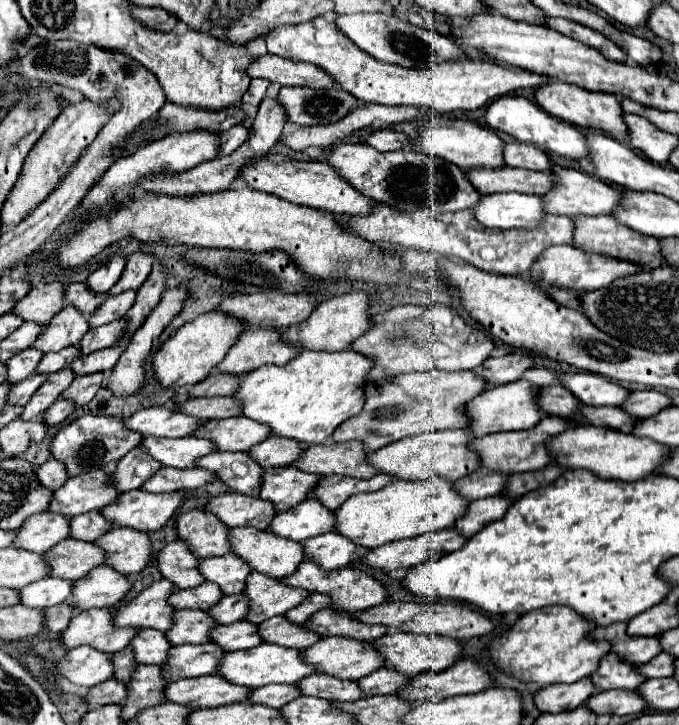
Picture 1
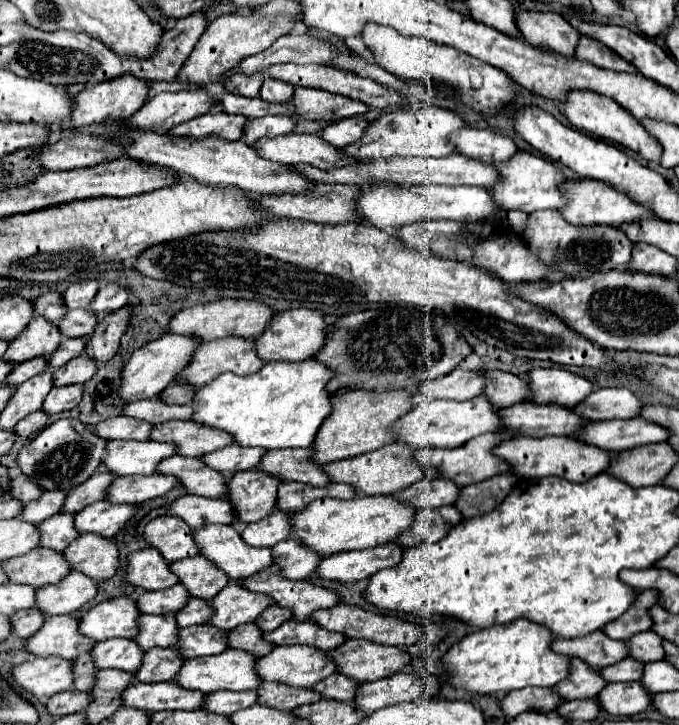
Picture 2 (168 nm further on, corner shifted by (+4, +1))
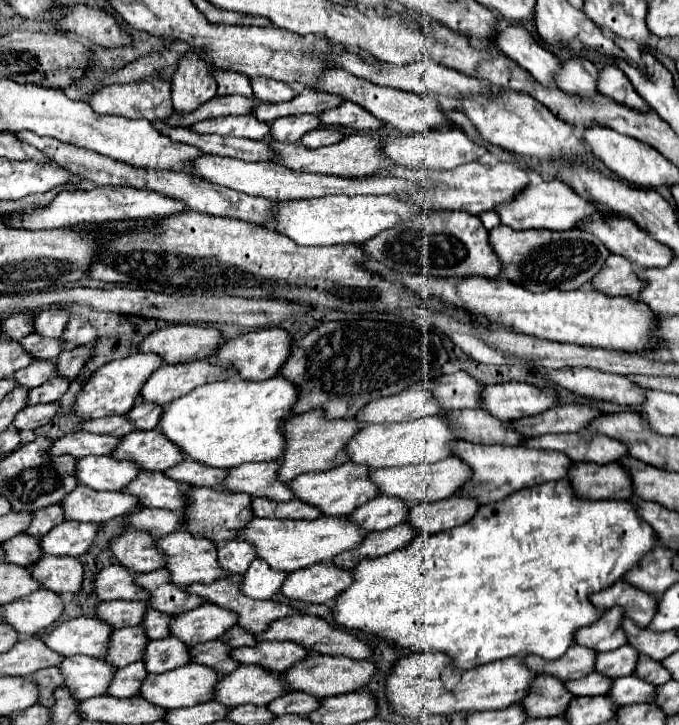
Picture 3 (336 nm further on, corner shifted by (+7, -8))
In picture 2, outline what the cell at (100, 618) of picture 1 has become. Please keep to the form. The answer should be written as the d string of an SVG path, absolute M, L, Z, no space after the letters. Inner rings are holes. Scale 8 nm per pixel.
M62 614L46 618L44 626L28 638L28 652L36 656L62 656L62 658L78 658L80 654L86 654L94 642L92 638L84 638L80 634L80 618Z

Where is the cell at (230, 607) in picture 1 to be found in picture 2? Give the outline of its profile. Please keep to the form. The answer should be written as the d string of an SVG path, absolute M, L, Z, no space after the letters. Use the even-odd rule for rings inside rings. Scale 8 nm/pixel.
M192 598L184 610L180 610L176 614L176 622L180 628L186 626L194 626L194 624L206 624L208 618L212 614L212 606L208 606L208 600L200 600L200 598Z

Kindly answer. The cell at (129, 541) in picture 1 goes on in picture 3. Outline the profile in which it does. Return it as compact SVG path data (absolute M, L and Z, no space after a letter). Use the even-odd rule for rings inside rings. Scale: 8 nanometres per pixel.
M45 555L31 565L31 577L47 591L53 593L77 593L83 581L83 565L77 557L53 557Z

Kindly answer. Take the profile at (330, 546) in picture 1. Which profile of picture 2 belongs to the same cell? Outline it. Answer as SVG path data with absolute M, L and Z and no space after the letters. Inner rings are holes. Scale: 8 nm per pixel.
M294 538L278 542L272 548L274 562L282 568L284 578L292 580L304 580L316 572L316 566L322 562L322 556L314 550L308 550L308 546L300 546Z

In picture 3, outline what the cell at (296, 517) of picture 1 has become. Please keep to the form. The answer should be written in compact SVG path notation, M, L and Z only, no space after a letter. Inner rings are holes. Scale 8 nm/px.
M241 539L227 541L217 551L217 561L219 561L221 569L227 571L229 575L245 573L245 569L249 567L249 563L253 559L255 559L255 549L249 543L241 541Z

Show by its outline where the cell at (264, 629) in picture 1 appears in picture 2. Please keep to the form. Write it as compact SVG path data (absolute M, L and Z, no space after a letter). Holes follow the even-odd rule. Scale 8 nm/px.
M242 624L234 630L228 632L228 646L230 648L242 648L250 654L254 654L256 658L262 658L264 654L268 654L268 650L274 650L276 646L272 646L272 642L264 642L264 632L254 624Z

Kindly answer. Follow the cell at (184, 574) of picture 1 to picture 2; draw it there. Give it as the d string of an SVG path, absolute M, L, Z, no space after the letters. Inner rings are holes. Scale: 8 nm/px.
M138 550L128 556L126 580L144 590L166 590L176 584L176 574L168 570L168 562L158 550Z

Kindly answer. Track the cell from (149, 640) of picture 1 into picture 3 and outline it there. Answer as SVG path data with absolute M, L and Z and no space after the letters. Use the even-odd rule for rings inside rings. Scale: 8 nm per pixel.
M85 655L63 659L59 671L63 675L63 687L69 689L71 697L77 701L105 695L115 673L115 669L103 659L93 659Z

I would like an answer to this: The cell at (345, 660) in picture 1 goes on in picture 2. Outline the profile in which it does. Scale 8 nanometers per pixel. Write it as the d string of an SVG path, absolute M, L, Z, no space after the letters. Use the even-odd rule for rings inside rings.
M276 646L256 662L256 670L264 680L312 688L336 672L336 662L314 646Z

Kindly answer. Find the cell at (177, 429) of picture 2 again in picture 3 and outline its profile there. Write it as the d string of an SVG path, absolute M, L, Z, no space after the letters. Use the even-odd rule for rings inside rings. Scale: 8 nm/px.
M155 429L133 431L131 435L121 437L117 451L111 451L111 457L117 461L133 461L147 471L165 471L185 459L181 451Z

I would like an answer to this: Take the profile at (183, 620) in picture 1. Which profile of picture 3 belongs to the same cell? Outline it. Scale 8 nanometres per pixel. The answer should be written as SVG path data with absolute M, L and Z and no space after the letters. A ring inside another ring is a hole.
M139 625L115 629L109 637L109 651L105 653L105 661L113 667L125 667L129 663L135 663L143 657L147 641L149 639Z

